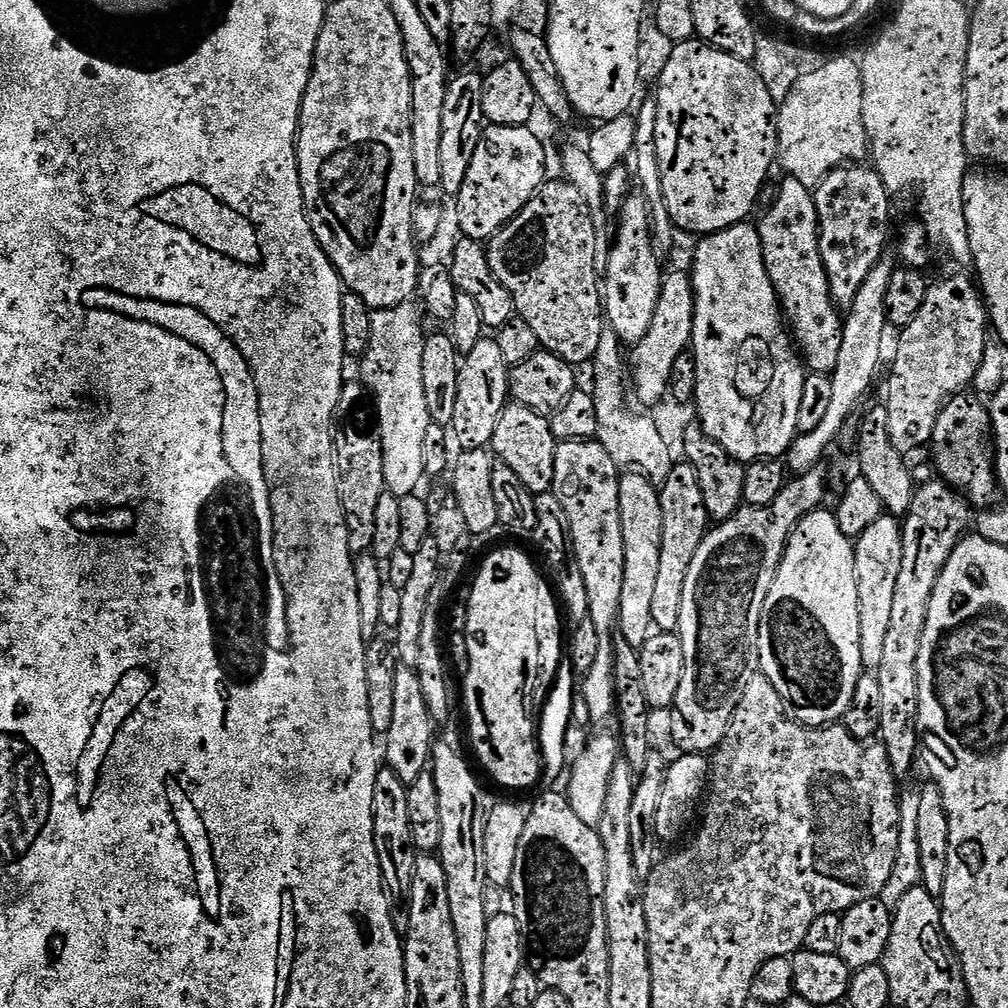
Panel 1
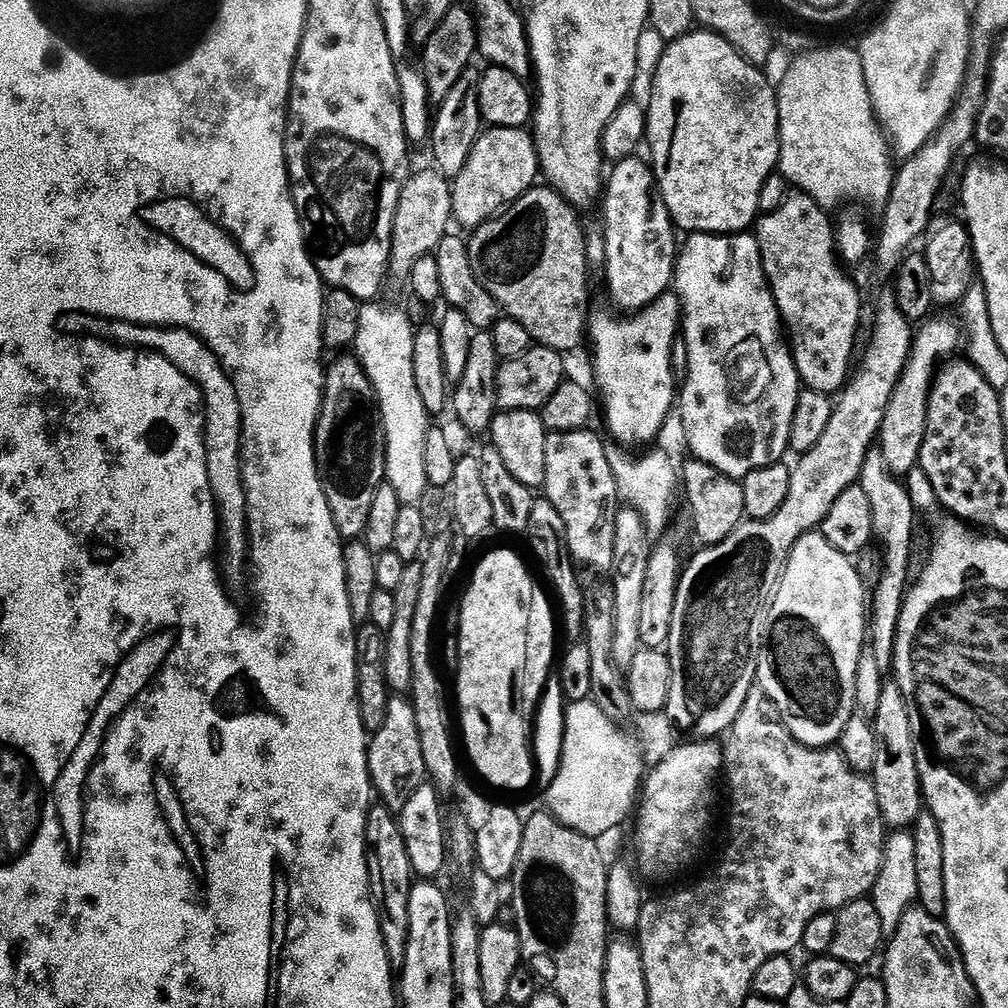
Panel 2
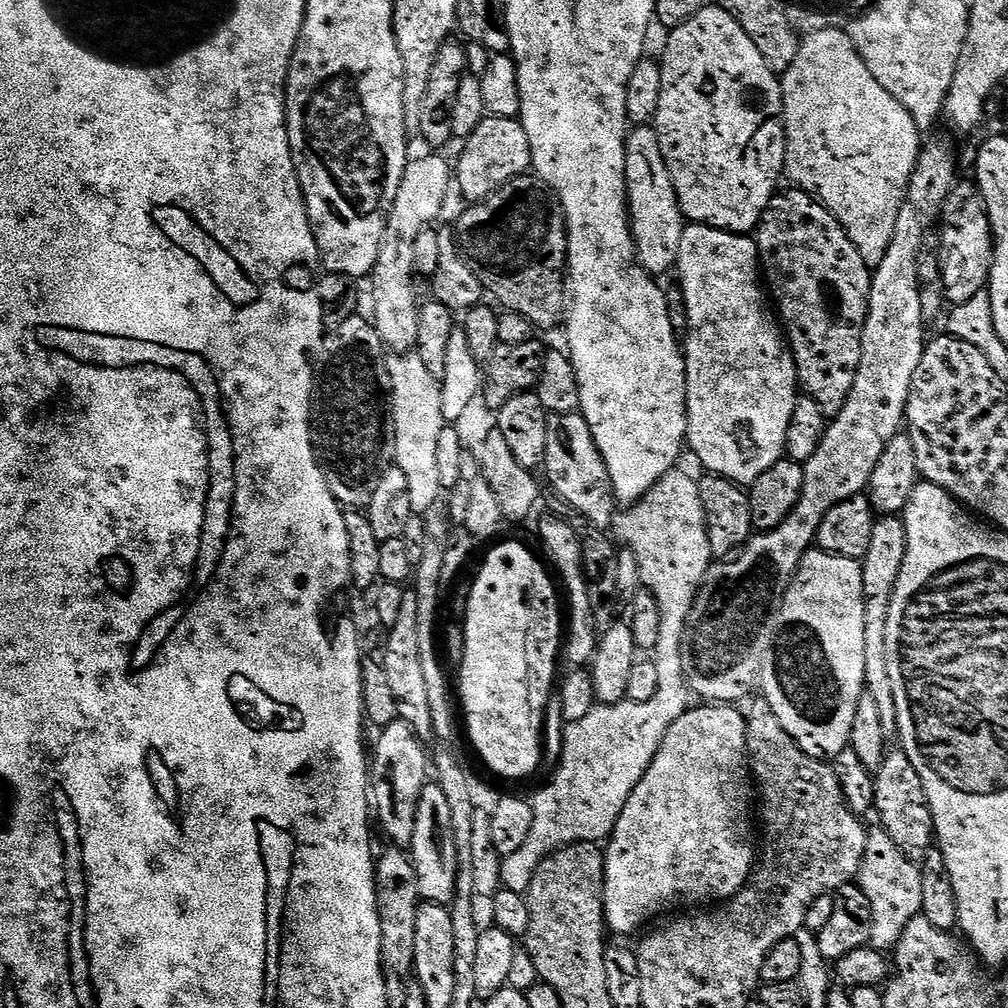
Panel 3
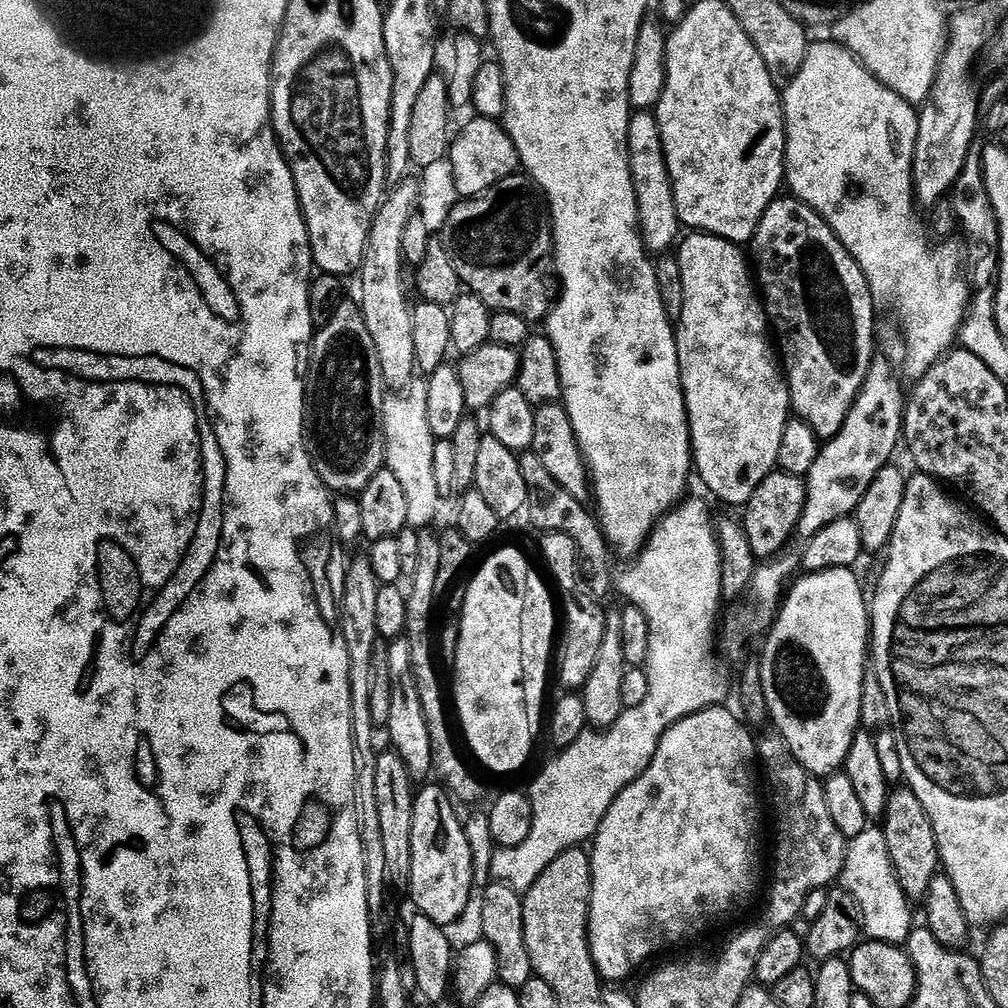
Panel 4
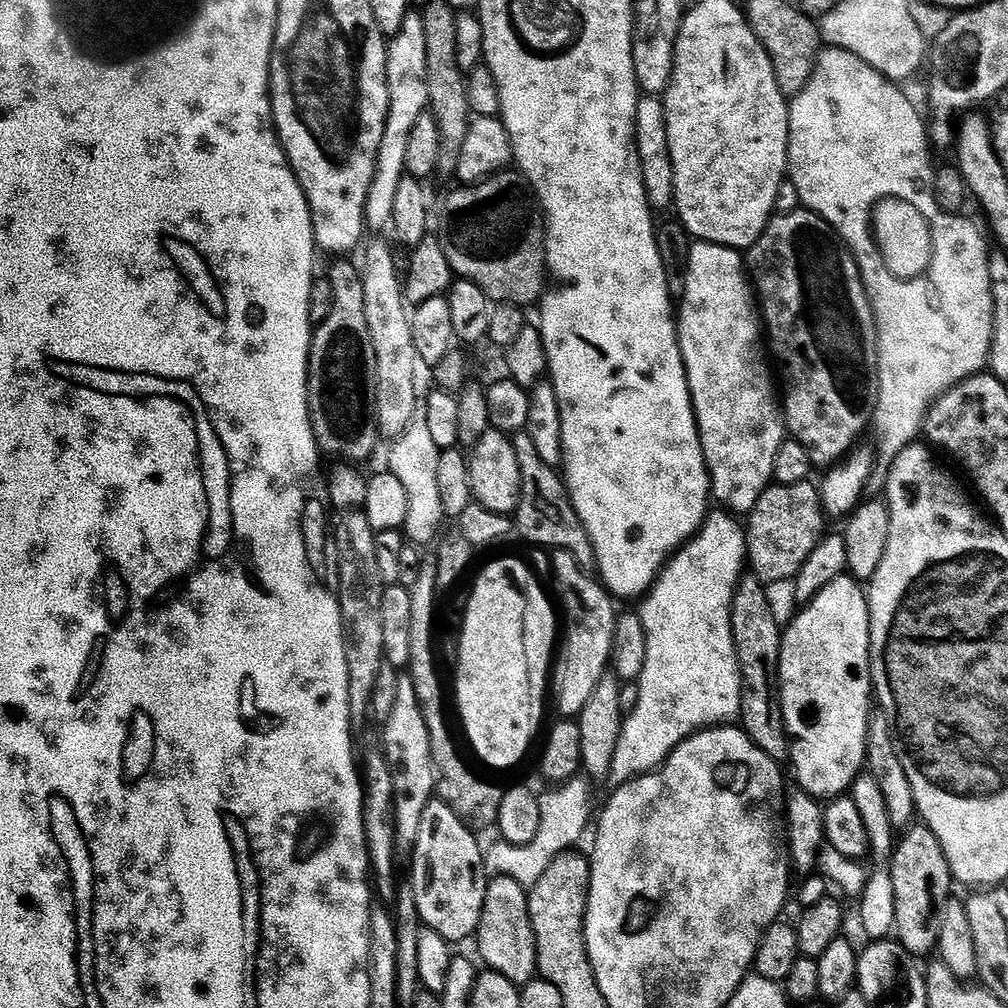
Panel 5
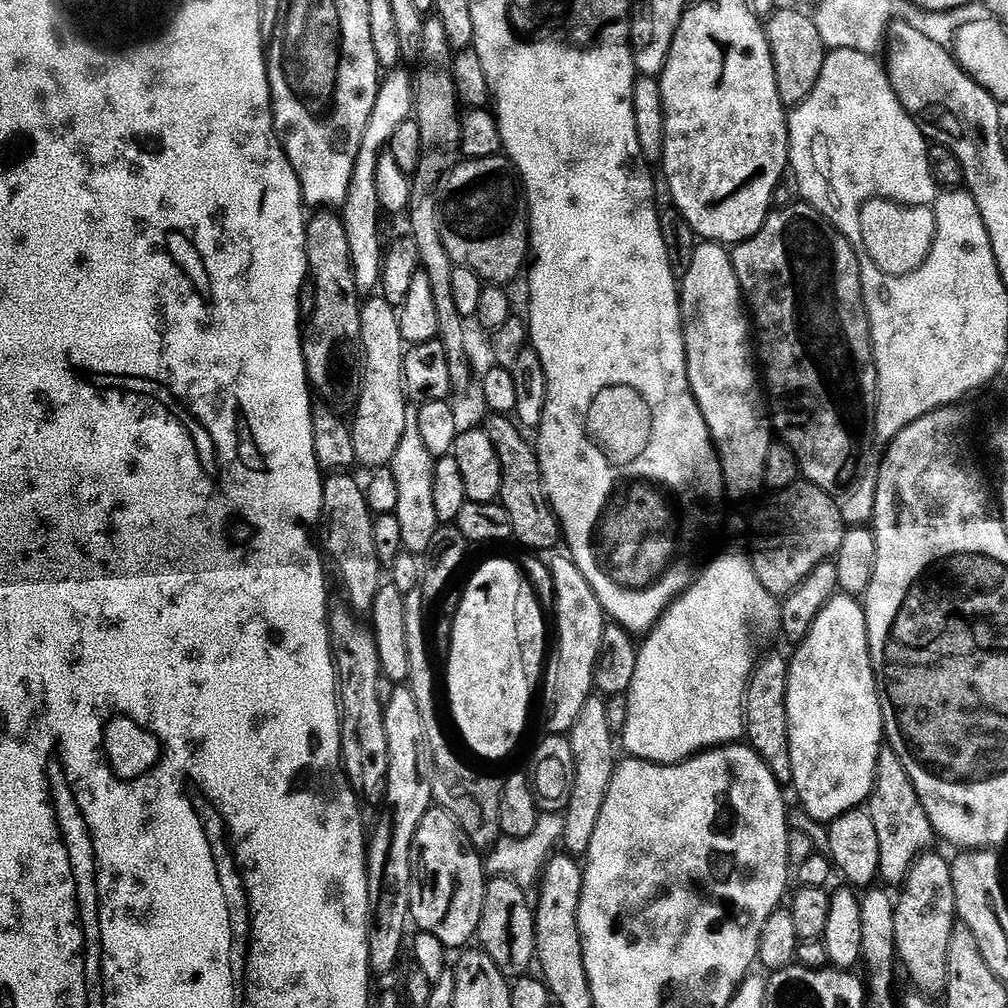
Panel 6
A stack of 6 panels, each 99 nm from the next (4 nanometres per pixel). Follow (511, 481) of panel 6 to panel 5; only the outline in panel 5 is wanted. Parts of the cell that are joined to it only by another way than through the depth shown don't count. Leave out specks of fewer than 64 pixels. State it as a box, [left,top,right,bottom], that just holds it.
[514,434,596,574]

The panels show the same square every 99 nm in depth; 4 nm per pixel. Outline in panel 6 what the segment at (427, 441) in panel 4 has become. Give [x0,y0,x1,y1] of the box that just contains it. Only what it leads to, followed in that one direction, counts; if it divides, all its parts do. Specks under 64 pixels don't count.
[391,406,439,554]

